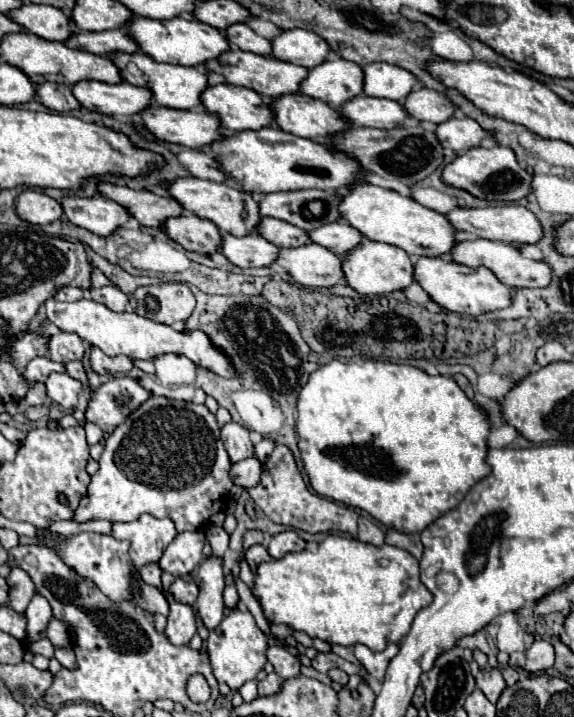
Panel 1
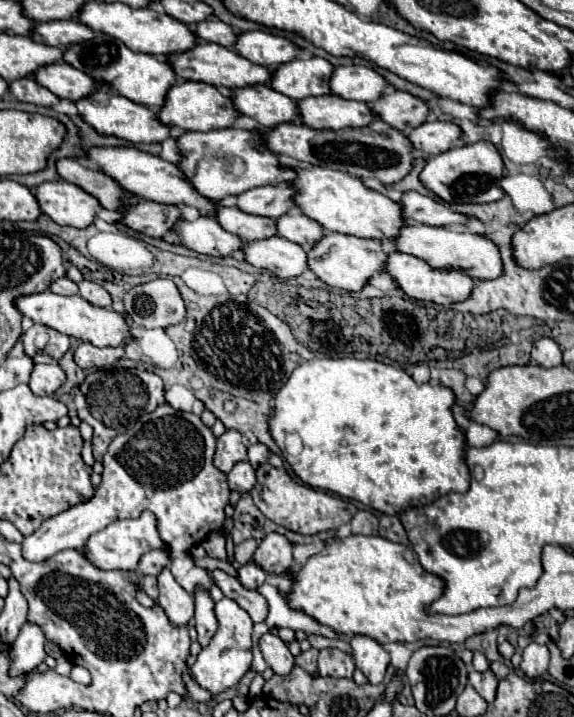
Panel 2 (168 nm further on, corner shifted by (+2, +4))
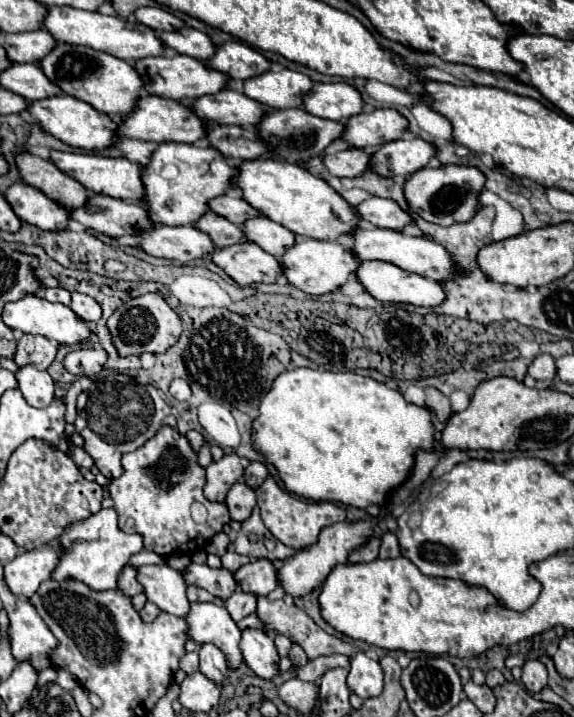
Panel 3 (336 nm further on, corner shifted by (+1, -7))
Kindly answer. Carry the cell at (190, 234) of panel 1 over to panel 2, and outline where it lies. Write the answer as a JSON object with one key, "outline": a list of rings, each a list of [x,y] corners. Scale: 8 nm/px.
{"outline":[[[140,200],[140,204],[128,208],[122,216],[122,224],[152,238],[162,238],[164,234],[172,232],[178,220],[182,220],[182,212],[178,206],[158,204],[152,200]]]}

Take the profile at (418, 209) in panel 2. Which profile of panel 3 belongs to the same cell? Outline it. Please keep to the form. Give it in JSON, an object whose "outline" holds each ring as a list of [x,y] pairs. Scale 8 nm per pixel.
{"outline":[[[369,197],[363,203],[355,207],[355,213],[381,229],[399,229],[405,225],[411,225],[409,213],[403,211],[395,201],[391,199],[381,199],[381,197]]]}

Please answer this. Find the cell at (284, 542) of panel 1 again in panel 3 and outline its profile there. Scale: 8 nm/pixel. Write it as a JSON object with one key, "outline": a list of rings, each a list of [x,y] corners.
{"outline":[[[255,559],[243,565],[233,573],[237,585],[245,593],[253,593],[257,597],[271,593],[277,587],[277,569],[267,559]]]}

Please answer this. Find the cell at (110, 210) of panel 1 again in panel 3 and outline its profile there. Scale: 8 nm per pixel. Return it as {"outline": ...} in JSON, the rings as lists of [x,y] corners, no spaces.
{"outline":[[[25,183],[9,185],[3,191],[3,197],[23,223],[55,231],[65,229],[69,221],[67,211],[63,211],[57,201],[49,199],[41,191],[35,191],[33,187],[27,187]]]}

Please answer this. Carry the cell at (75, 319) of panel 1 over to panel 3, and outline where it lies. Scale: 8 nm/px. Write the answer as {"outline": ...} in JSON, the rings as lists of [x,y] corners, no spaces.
{"outline":[[[25,295],[19,301],[11,301],[5,303],[3,307],[3,323],[11,329],[19,329],[23,333],[37,333],[43,335],[47,339],[55,339],[61,345],[75,345],[81,341],[87,341],[89,337],[93,337],[91,329],[87,323],[83,323],[83,319],[79,319],[67,305],[61,303],[49,303],[47,299],[35,297],[35,295]]]}

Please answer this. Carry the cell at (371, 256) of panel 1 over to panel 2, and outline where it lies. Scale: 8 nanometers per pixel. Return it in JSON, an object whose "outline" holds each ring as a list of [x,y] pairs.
{"outline":[[[334,232],[326,234],[310,250],[310,270],[326,284],[350,292],[360,292],[364,286],[368,286],[368,280],[372,276],[386,272],[386,260],[388,254],[384,252],[380,240],[366,240],[366,238],[334,234]]]}

